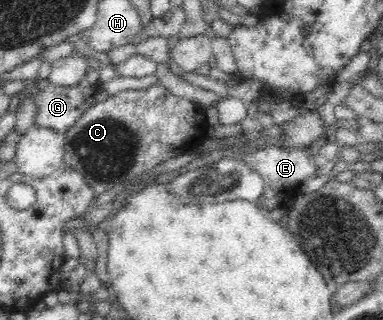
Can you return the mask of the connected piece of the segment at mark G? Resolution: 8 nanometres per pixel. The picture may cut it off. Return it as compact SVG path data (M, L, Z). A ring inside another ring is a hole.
M85 79L73 86L49 84L32 97L35 101L33 124L64 133L91 104L107 98L107 93L99 89L99 83L90 86Z

